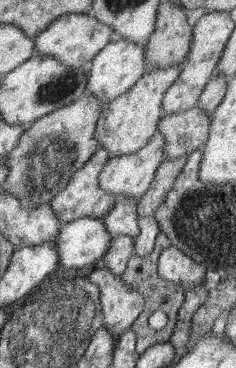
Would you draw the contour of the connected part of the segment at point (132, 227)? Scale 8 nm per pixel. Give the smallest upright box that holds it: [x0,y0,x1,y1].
[104,195,141,239]

